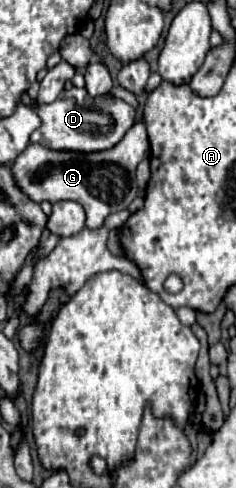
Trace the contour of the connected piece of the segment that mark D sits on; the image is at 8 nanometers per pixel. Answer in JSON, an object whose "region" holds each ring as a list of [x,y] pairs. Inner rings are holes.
{"region":[[[77,87],[63,89],[53,103],[39,105],[35,107],[35,111],[37,115],[41,115],[41,127],[31,135],[31,141],[55,151],[93,153],[111,149],[123,139],[127,129],[135,123],[135,109],[127,105],[123,99],[117,99],[113,95],[91,97],[85,89]],[[107,115],[113,119],[113,123],[107,123]]]}

